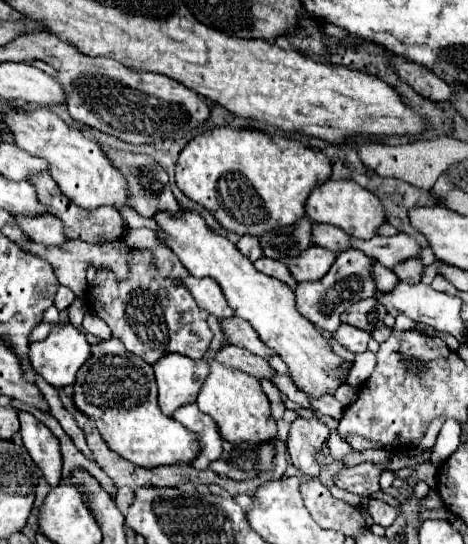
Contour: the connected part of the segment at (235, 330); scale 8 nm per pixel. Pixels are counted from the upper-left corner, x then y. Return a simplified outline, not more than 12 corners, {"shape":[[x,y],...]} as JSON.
{"shape":[[220,320],[228,342],[262,358],[274,354],[246,320]]}

